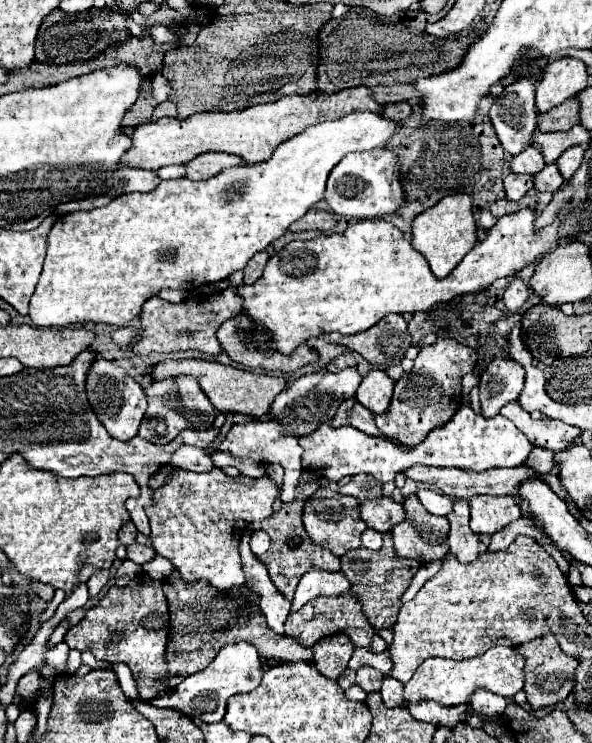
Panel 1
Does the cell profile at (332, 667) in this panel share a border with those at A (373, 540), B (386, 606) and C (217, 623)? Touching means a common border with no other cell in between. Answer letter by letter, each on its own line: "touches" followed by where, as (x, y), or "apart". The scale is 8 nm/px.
A: apart
B: apart
C: touches (313, 655)

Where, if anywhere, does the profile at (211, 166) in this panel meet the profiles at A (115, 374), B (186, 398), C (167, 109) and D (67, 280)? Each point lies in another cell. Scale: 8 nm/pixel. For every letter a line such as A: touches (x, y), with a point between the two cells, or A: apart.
A: apart
B: apart
C: apart
D: touches (216, 174)

